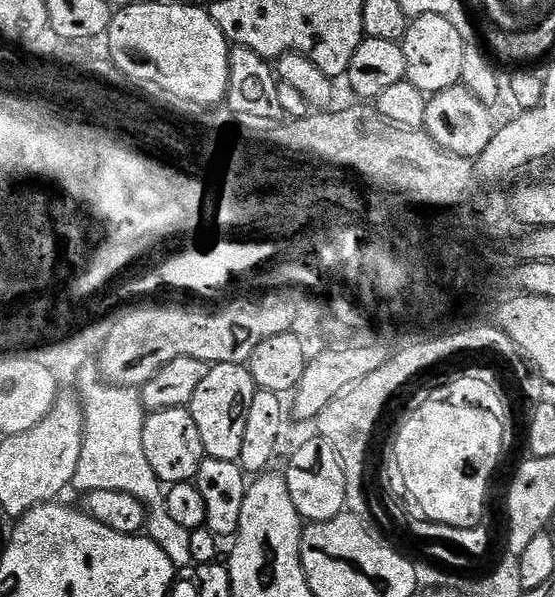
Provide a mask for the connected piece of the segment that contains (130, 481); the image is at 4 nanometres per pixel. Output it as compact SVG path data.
M88 361L82 363L76 382L77 389L76 395L82 404L86 422L86 433L80 453L80 465L74 474L73 490L89 493L96 489L112 489L135 495L146 504L150 514L145 526L149 538L160 545L160 549L164 549L175 568L191 566L194 558L190 531L176 525L176 521L166 515L163 484L158 482L156 473L152 473L148 457L144 457L142 452L142 434L148 412L142 405L141 394L135 388L121 387L110 382L102 374L102 368L97 362Z

